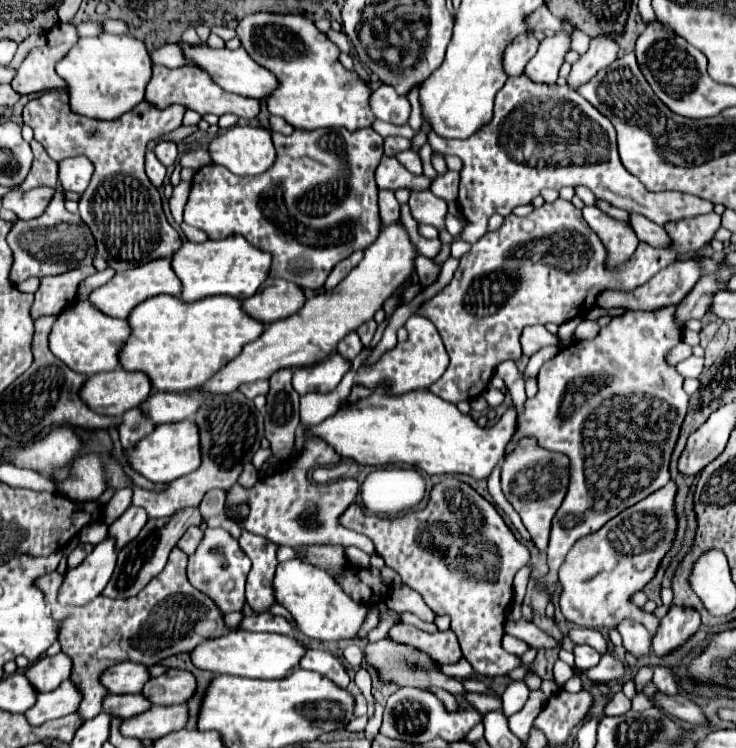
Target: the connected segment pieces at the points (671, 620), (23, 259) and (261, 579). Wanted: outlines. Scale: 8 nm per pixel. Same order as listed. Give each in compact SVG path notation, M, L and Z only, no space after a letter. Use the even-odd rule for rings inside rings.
M671 605L667 615L661 619L659 629L651 639L651 647L657 655L665 655L687 641L701 625L701 615L691 607Z
M57 187L57 189L59 191L55 192L49 207L45 209L45 213L41 217L29 219L29 221L17 221L7 237L9 247L13 249L13 257L15 257L15 263L11 269L13 283L21 283L31 275L47 277L47 275L59 275L59 273L71 271L81 265L91 265L91 261L95 257L95 239L93 239L89 227L81 221L79 215L73 215L63 207L65 201L61 197L61 187ZM63 225L77 227L77 231L71 229L65 237Z
M241 529L239 545L253 563L251 573L247 577L247 603L257 613L269 611L271 605L277 603L275 589L273 589L273 577L279 565L277 561L279 545L261 535L249 533L245 529Z

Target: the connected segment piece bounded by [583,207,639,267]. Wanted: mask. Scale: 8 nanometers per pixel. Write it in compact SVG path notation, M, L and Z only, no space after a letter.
M583 207L583 219L603 241L607 249L607 267L619 267L629 261L639 241L625 223L605 217L605 213L601 213L597 207Z

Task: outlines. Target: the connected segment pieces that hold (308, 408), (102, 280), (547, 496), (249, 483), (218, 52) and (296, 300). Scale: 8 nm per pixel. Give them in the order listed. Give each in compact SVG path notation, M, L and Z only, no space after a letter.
M365 347L355 359L353 359L353 369L343 377L343 381L331 391L331 393L307 393L301 397L301 425L311 425L311 423L321 423L327 417L331 417L337 409L341 409L341 403L349 397L351 387L353 387L353 373L361 361L365 361L371 355L371 347Z
M109 267L104 271L97 272L96 274L86 278L78 287L77 299L88 300L91 291L107 283L107 281L109 281L113 275L115 275L115 271Z
M521 441L521 449L515 449L515 453L503 461L501 467L503 495L519 513L539 553L547 551L551 519L565 497L565 485L567 485L567 457L561 453L549 453L545 449L537 449L533 441Z
M249 463L249 465L243 469L241 477L239 477L239 485L245 487L245 489L249 489L249 487L253 487L253 483L255 483L257 479L259 479L259 475L257 475L257 471L253 469L253 465Z
M185 41L179 43L181 51L183 51L183 57L187 61L191 61L195 67L199 67L201 71L205 71L213 83L217 83L221 89L225 91L233 91L233 93L239 93L239 95L245 95L245 97L255 97L255 99L263 99L265 95L269 95L275 87L277 87L277 81L275 77L263 69L261 65L257 65L247 53L245 49L213 49L209 47L207 43L201 43L201 45L189 45Z
M269 279L257 289L253 297L243 299L241 307L249 317L269 325L293 315L303 303L305 295L299 285L285 279Z

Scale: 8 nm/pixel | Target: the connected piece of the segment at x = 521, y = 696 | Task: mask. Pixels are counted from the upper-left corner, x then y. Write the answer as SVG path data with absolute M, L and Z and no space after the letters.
M513 681L513 683L505 689L505 693L501 695L505 717L511 717L513 713L521 711L523 705L525 705L525 701L527 701L527 697L529 697L527 685L525 685L523 681Z

